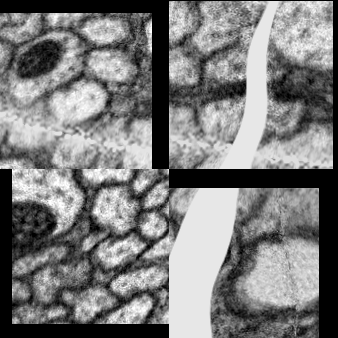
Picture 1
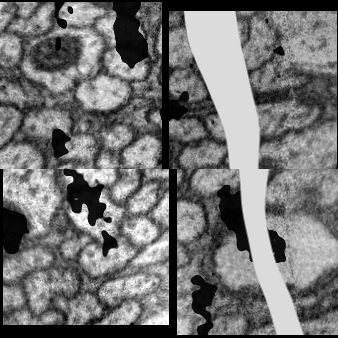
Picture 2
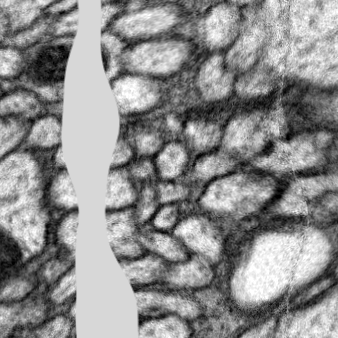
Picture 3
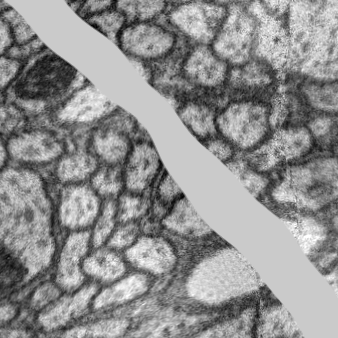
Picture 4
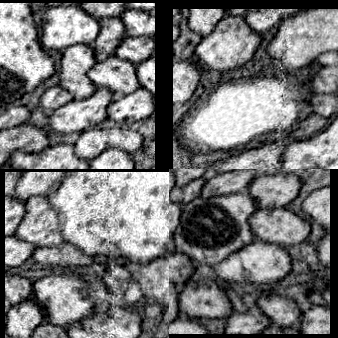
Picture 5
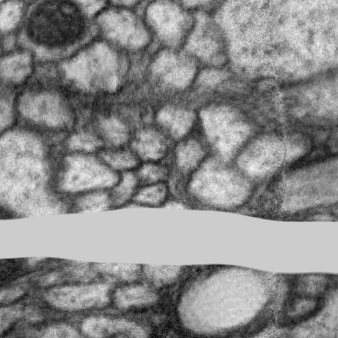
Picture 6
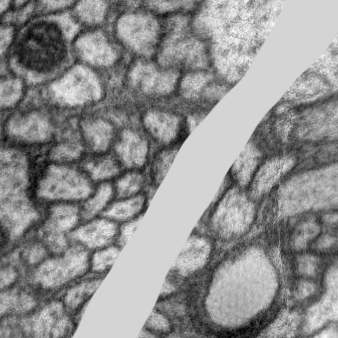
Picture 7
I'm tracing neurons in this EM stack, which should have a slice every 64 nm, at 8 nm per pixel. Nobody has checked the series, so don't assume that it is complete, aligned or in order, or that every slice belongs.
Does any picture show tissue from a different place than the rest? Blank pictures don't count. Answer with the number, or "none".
none

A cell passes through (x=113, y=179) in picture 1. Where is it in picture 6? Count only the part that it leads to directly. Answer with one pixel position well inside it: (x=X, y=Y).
(x=83, y=174)

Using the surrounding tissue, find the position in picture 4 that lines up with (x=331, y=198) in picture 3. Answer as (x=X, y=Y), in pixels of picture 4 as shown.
(x=318, y=186)

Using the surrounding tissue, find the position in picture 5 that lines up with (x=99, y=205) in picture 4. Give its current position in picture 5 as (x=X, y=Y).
(x=101, y=20)

